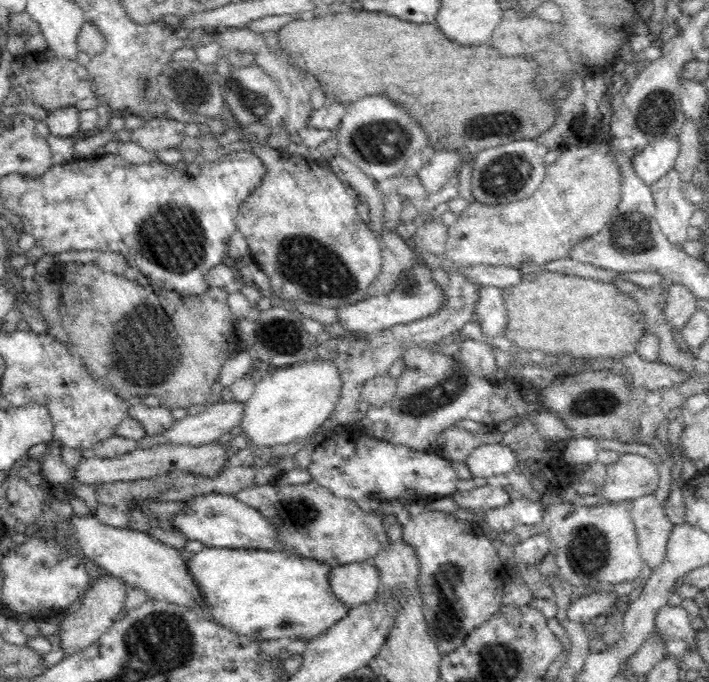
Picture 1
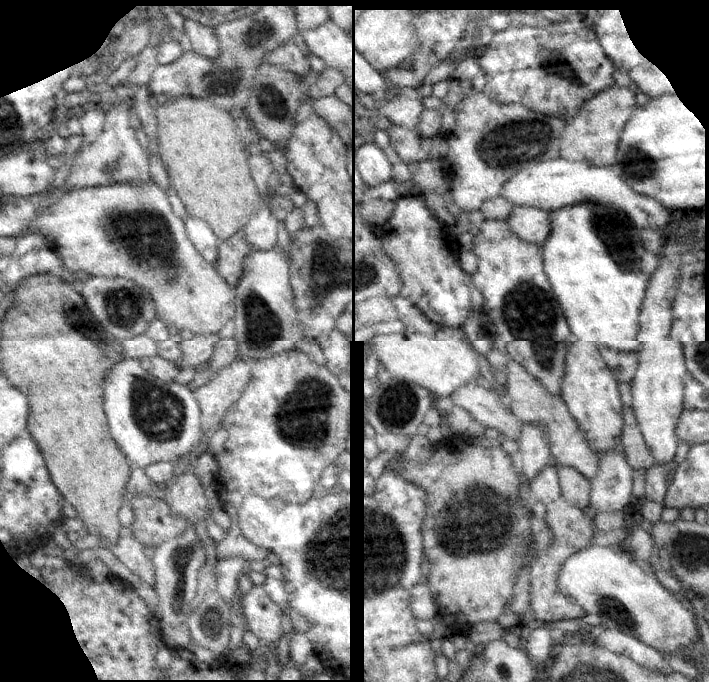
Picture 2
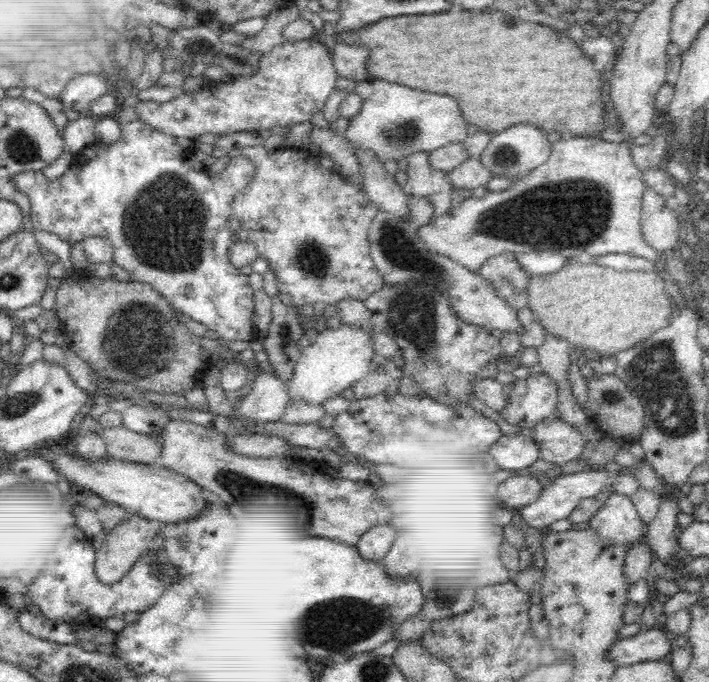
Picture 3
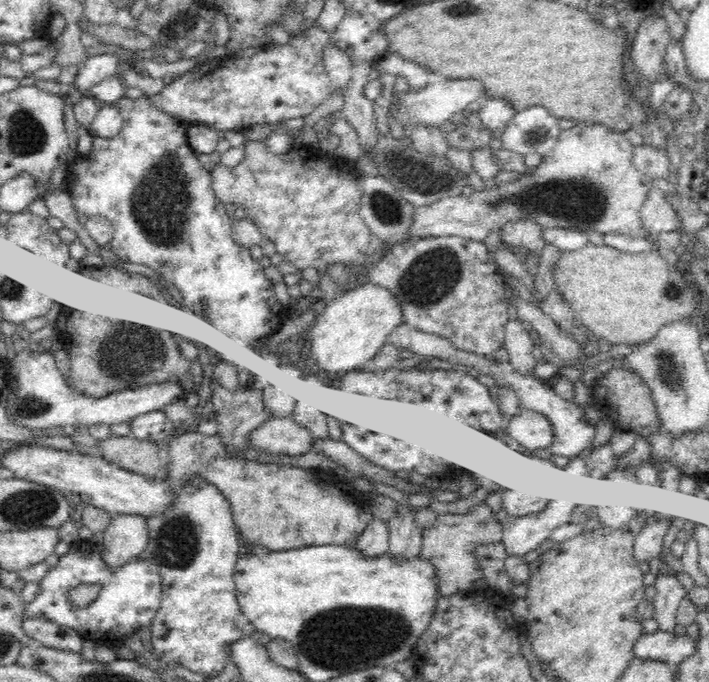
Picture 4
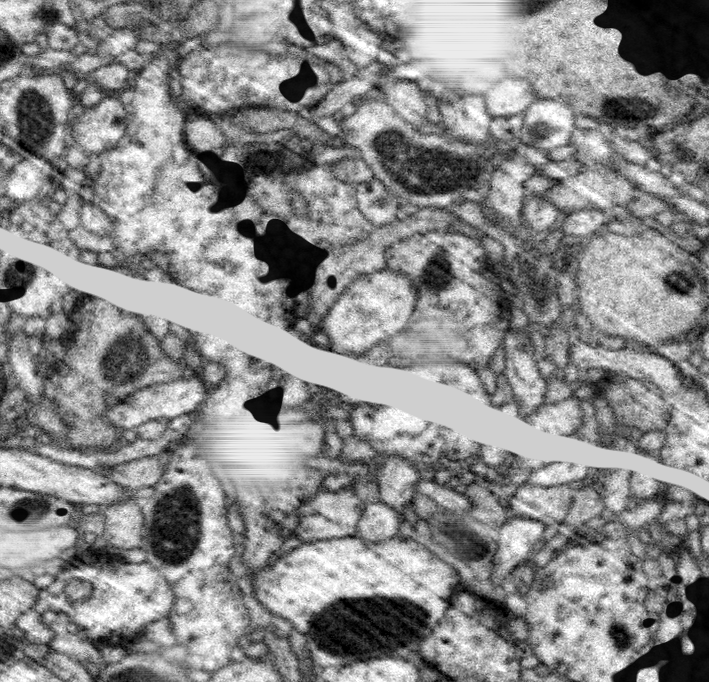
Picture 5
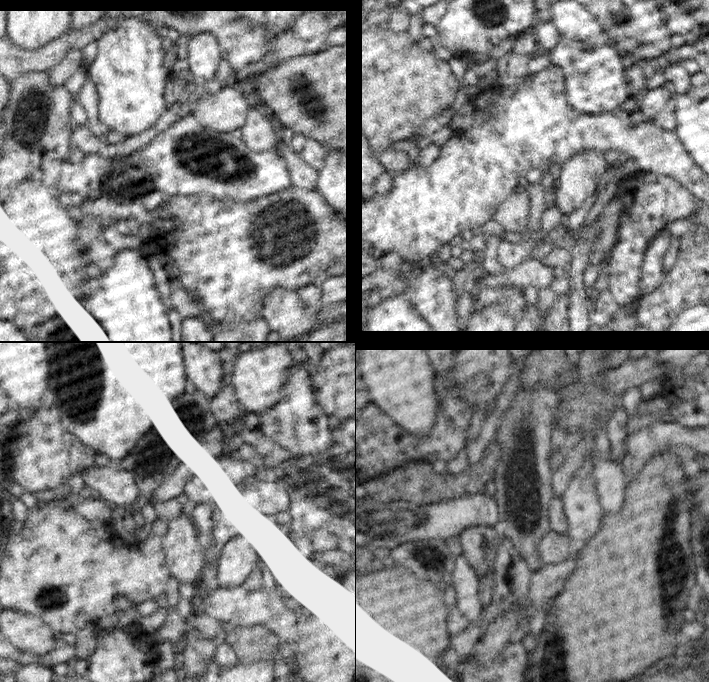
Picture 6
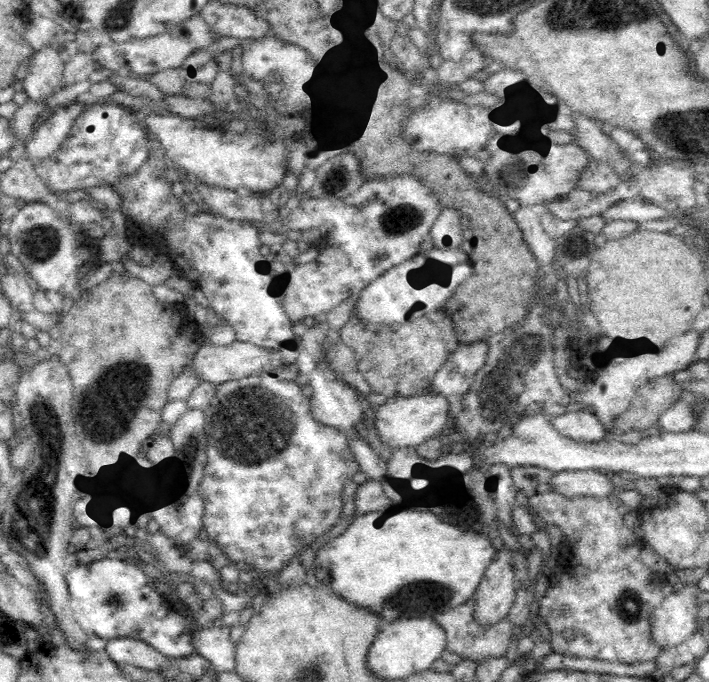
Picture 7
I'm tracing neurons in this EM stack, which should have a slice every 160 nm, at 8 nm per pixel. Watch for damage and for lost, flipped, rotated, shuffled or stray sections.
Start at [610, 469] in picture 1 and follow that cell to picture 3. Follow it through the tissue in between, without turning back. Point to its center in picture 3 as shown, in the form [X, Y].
[556, 502]

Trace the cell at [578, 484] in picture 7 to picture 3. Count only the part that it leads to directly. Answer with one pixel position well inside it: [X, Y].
[518, 490]

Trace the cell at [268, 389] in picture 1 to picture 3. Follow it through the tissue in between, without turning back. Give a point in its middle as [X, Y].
[342, 356]

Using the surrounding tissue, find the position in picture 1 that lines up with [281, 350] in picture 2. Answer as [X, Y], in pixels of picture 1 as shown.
[380, 276]

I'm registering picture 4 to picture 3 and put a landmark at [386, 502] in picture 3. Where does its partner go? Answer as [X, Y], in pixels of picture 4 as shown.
[381, 518]

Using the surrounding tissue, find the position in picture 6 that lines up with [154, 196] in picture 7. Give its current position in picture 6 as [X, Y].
[533, 131]

